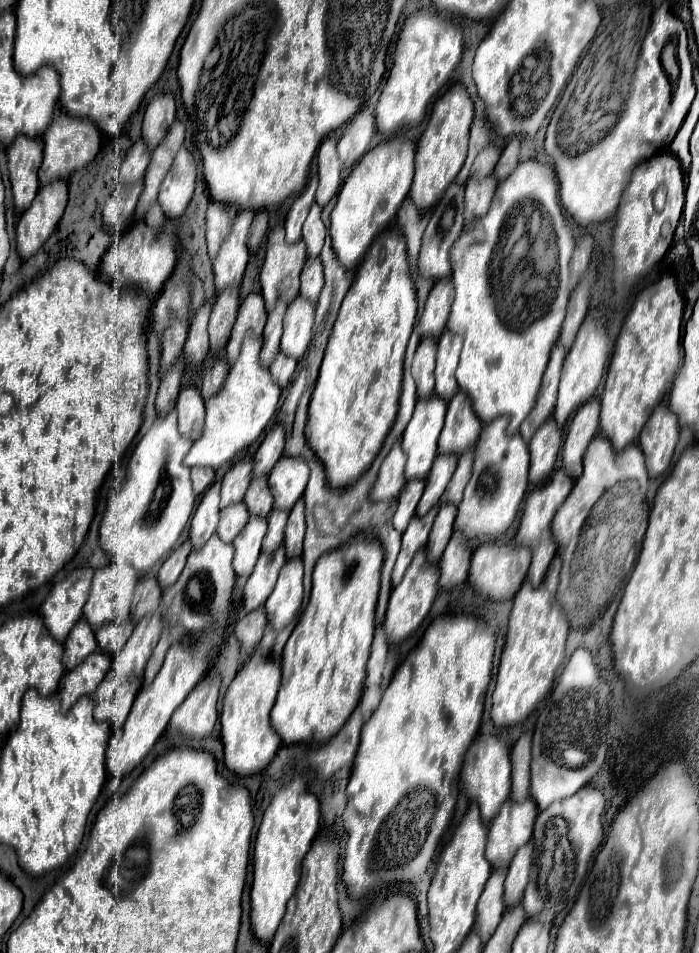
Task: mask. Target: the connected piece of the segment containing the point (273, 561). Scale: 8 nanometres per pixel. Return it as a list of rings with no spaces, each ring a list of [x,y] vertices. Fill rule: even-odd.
[[[280,545],[274,553],[266,553],[262,551],[256,567],[252,571],[252,575],[248,577],[246,585],[244,585],[244,613],[258,609],[264,605],[264,601],[268,599],[268,595],[272,593],[276,579],[278,579],[278,571],[284,565],[286,557],[284,557],[284,547]]]

